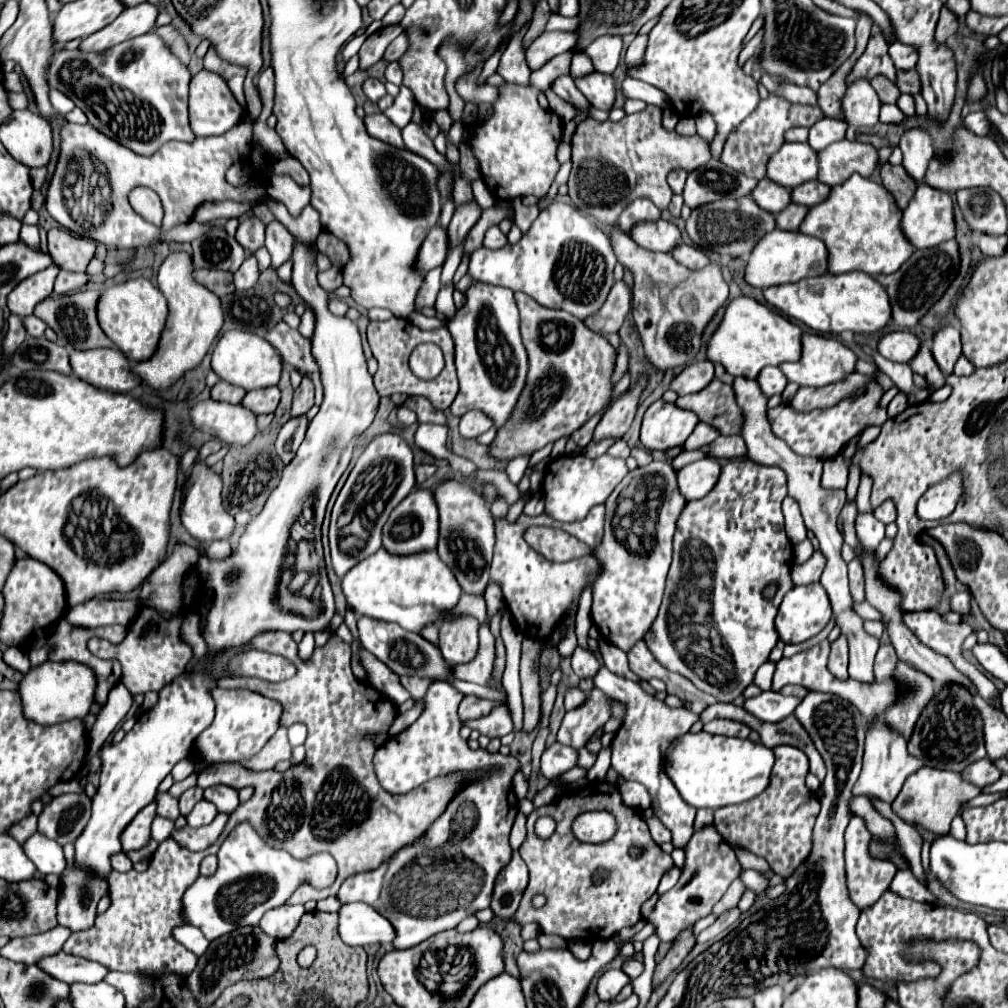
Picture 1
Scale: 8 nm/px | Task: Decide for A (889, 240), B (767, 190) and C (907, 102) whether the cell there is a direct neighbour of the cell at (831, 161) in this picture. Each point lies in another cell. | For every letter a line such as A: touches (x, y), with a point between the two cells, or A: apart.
A: touches (849, 177)
B: apart
C: apart

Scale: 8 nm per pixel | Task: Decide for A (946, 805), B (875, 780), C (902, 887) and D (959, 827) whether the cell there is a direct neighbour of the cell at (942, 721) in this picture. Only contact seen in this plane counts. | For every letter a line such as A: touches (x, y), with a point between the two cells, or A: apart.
A: touches (944, 768)
B: touches (914, 755)
C: apart
D: apart

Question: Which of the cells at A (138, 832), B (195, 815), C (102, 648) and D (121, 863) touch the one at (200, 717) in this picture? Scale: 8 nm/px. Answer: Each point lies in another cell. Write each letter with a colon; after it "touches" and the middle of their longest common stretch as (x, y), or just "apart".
A: touches (130, 822)
B: apart
C: touches (172, 680)
D: touches (110, 856)

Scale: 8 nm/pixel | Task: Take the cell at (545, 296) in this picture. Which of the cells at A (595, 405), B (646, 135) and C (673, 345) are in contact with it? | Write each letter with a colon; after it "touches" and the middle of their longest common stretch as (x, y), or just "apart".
A: touches (549, 307)
B: touches (585, 214)
C: touches (611, 247)

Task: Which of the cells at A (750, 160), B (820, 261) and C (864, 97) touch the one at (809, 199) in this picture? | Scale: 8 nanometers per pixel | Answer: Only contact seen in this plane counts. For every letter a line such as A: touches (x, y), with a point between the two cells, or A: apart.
A: apart
B: apart
C: apart

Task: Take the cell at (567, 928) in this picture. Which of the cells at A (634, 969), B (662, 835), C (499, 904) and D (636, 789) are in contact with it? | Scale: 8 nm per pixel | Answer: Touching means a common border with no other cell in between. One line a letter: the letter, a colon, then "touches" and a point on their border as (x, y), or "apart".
A: apart
B: touches (650, 834)
C: touches (527, 883)
D: touches (624, 802)

